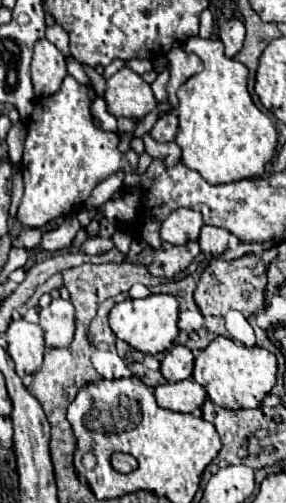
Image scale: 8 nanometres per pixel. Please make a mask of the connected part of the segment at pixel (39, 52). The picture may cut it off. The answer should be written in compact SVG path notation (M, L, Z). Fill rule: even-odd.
M39 39L35 43L33 61L31 61L31 77L33 77L35 95L47 97L57 93L65 75L67 75L67 65L65 65L63 53L47 39Z

